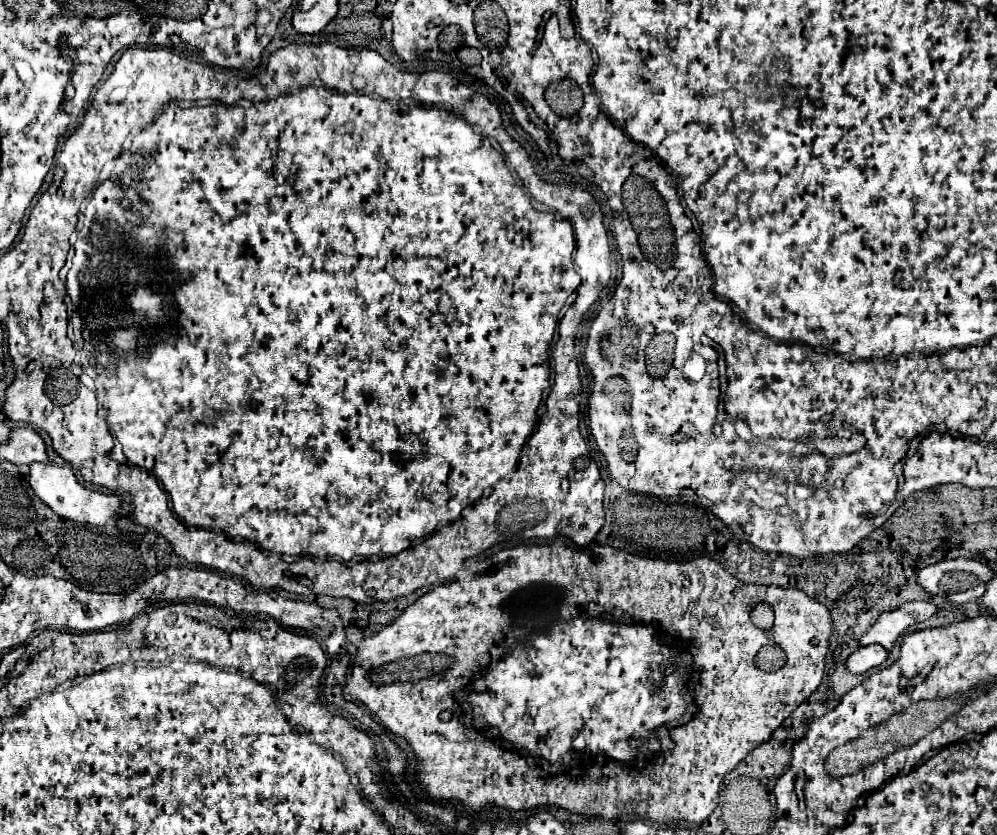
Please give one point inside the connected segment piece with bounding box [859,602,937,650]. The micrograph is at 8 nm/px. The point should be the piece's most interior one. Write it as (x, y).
(890, 625)

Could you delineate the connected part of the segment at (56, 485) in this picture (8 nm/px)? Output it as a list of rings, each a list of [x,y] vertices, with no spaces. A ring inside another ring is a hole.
[[[33,462],[29,464],[29,484],[33,488],[33,492],[61,518],[79,522],[79,524],[95,524],[101,526],[111,518],[119,516],[123,498],[115,496],[115,494],[105,494],[99,490],[89,490],[85,488],[75,472],[69,466],[59,466],[53,462]]]

